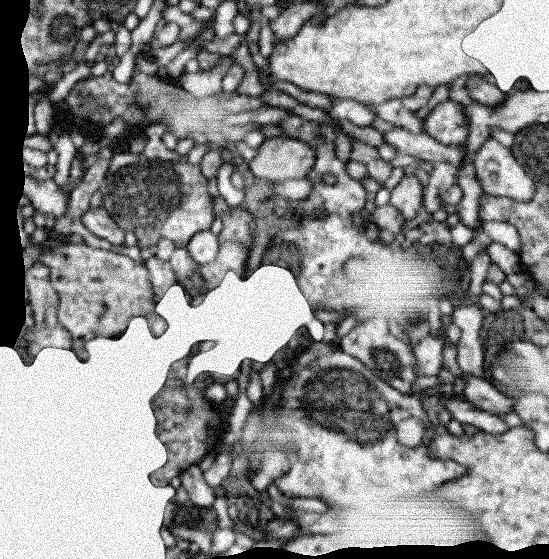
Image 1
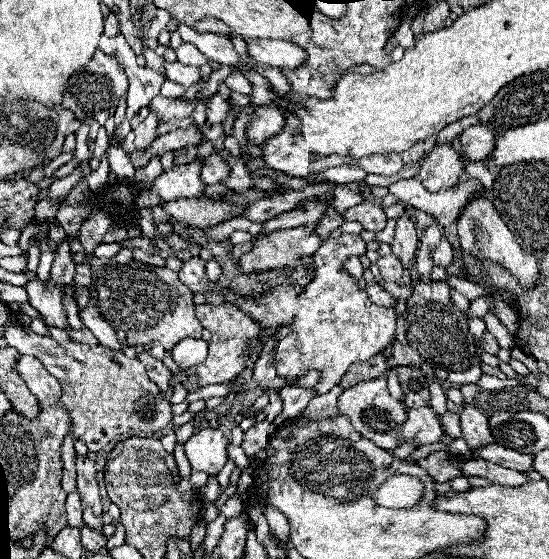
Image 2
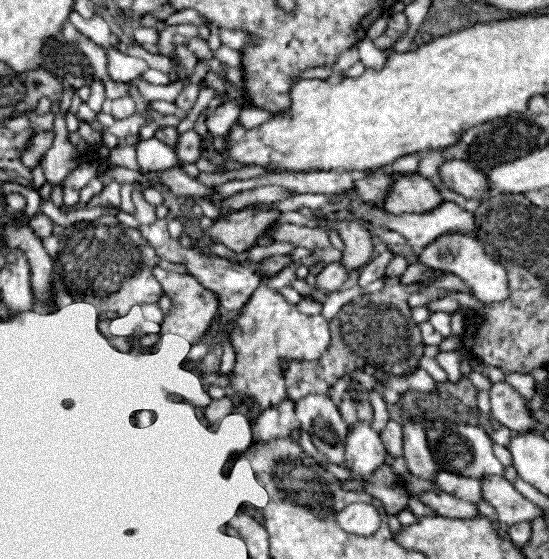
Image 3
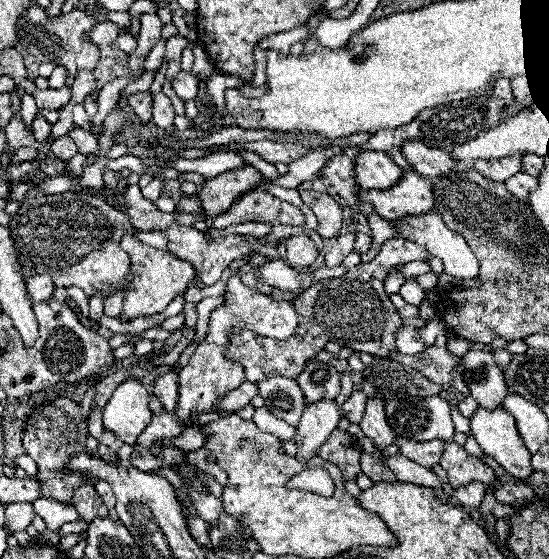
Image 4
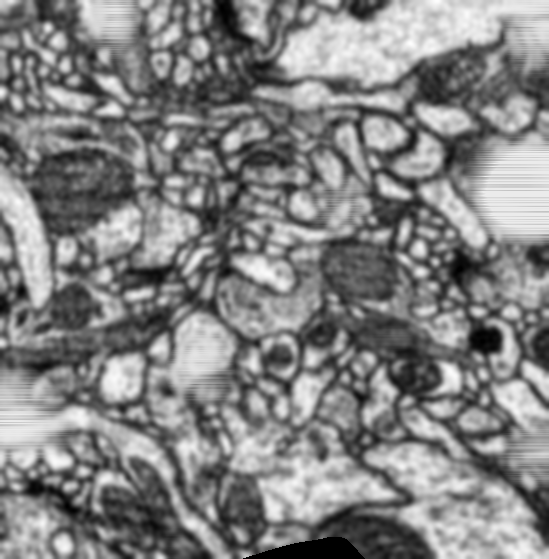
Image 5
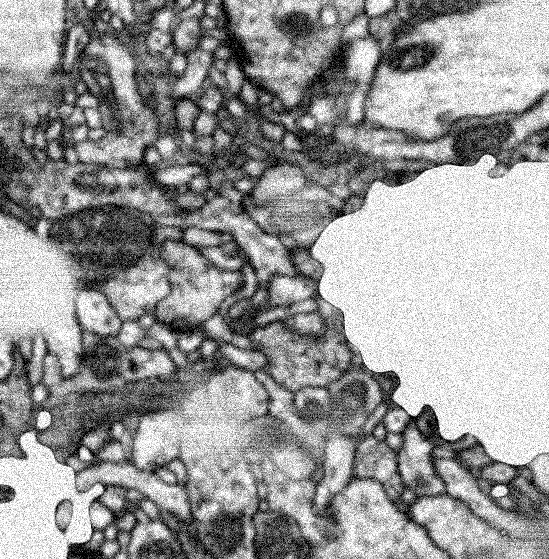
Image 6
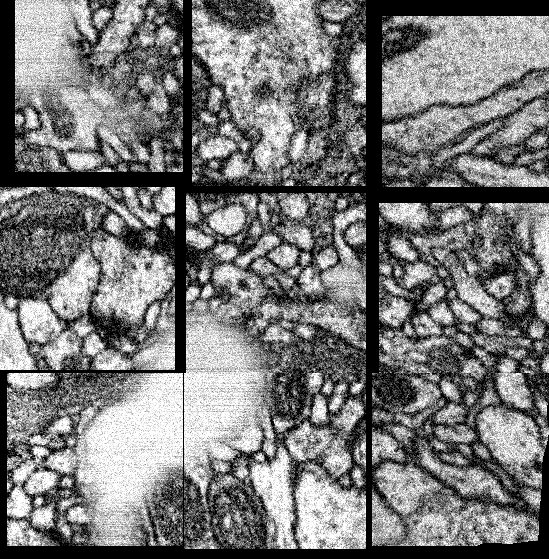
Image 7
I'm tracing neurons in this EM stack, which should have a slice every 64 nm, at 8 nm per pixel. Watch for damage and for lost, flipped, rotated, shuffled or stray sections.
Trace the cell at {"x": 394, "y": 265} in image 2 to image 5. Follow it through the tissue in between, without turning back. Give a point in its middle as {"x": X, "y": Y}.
{"x": 302, "y": 205}

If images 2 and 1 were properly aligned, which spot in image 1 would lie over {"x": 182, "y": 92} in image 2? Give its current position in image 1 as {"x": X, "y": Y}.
{"x": 208, "y": 10}

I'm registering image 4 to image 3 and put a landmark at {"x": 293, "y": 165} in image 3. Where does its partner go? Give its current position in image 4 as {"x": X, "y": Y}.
{"x": 262, "y": 130}

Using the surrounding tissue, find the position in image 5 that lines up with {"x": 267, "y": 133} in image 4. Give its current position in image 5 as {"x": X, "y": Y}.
{"x": 275, "y": 89}

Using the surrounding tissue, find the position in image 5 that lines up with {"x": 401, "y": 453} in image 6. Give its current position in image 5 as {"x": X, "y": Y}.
{"x": 367, "y": 400}

